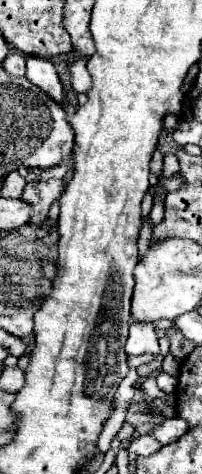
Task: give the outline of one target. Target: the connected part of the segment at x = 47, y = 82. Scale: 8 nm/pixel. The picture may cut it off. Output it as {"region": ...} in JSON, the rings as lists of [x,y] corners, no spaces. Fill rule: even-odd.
{"region":[[[28,57],[26,59],[26,79],[48,93],[58,105],[64,107],[64,89],[60,79],[56,79],[56,69],[48,59]]]}

